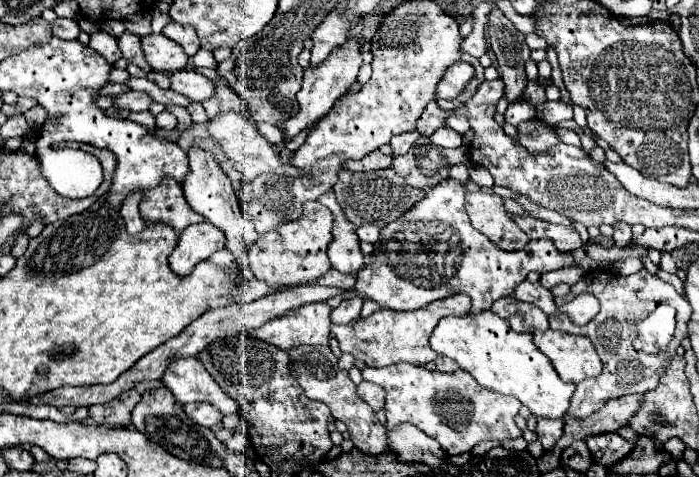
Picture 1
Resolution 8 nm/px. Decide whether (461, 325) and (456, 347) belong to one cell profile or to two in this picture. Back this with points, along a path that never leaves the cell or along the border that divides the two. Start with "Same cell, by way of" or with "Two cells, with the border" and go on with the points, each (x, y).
Same cell, by way of (460, 336)

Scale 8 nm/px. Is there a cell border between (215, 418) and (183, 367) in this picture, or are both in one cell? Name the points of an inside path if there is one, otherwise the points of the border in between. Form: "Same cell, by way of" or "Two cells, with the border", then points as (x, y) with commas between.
Two cells, with the border (184, 405), (193, 402), (208, 402), (209, 404), (216, 406), (216, 409), (219, 409), (220, 413), (224, 415)

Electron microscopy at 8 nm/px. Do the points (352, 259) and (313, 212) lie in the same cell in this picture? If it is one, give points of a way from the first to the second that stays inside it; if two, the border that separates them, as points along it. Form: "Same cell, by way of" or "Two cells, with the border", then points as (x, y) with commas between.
Two cells, with the border (318, 201), (329, 208), (334, 218), (333, 239), (327, 250), (332, 267)

